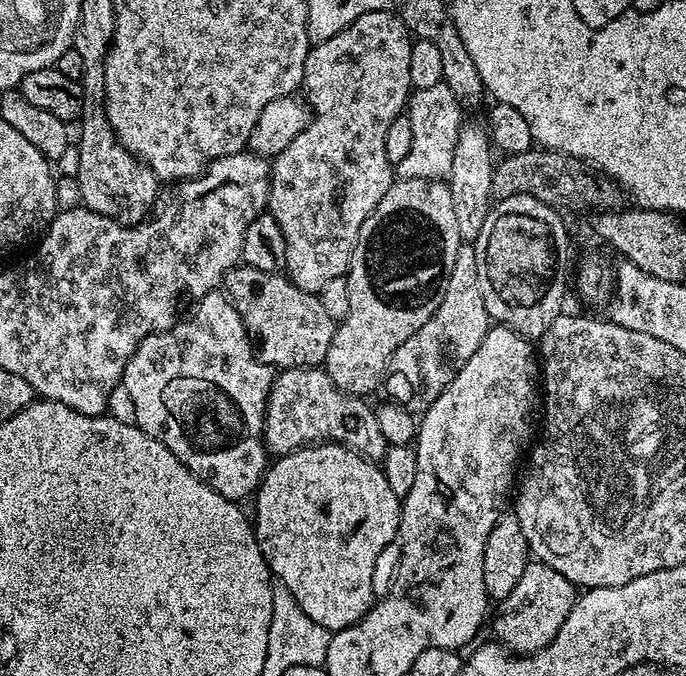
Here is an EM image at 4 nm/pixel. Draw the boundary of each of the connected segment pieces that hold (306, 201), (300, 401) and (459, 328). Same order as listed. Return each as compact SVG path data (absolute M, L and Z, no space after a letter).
M385 10L362 14L362 18L350 22L348 28L334 34L334 38L326 38L320 44L312 44L309 47L304 67L302 96L310 109L310 119L306 130L302 130L302 134L298 134L298 138L294 138L294 142L290 142L290 146L286 146L286 150L282 150L282 154L278 154L271 161L272 188L268 191L266 209L274 218L274 222L278 222L278 226L282 230L282 238L286 238L286 258L284 259L286 275L294 286L298 286L302 290L318 294L324 289L326 282L347 273L352 261L352 251L358 242L358 234L362 230L362 222L366 222L366 218L370 218L370 214L376 209L378 202L382 202L382 194L386 194L386 190L390 190L394 179L394 173L392 173L394 165L390 162L390 158L386 158L386 130L390 130L390 122L394 122L394 118L398 118L405 111L410 97L412 88L410 50L413 39L412 33L408 31L408 27L404 25L399 15L395 11Z
M323 367L285 368L273 379L268 395L268 405L264 411L264 447L273 457L279 458L314 444L343 444L345 448L351 448L367 460L383 461L390 445L378 426L376 408L368 403L367 399L338 390Z
M461 243L458 258L454 258L454 270L450 270L448 285L444 291L438 310L424 325L392 356L390 371L386 376L386 388L393 392L395 399L407 401L407 396L416 396L423 390L428 398L434 398L470 362L474 350L482 346L482 338L486 338L490 327L490 317L486 310L486 302L482 298L482 290L478 290L478 262L476 249L471 243Z

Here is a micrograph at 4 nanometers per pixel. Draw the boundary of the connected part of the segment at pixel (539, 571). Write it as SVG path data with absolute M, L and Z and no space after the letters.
M529 562L526 570L522 570L522 578L518 578L518 586L514 586L514 590L495 605L490 620L490 628L492 624L492 632L497 636L493 637L509 653L517 656L538 653L553 640L558 630L562 630L562 622L566 622L577 595L577 585L558 574L558 570L539 562Z

